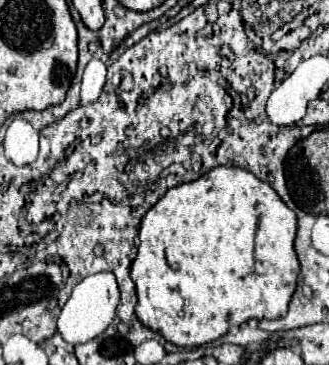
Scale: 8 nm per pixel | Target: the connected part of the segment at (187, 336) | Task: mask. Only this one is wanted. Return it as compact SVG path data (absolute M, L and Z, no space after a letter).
M215 167L213 171L201 175L199 179L191 181L191 183L183 183L177 187L171 187L159 201L155 207L151 207L145 217L141 219L141 229L139 229L139 247L137 247L137 257L131 265L131 279L137 287L137 307L135 307L135 315L137 319L161 333L165 337L165 341L177 345L177 347L199 347L199 345L207 345L213 343L215 339L219 339L221 335L225 335L231 327L241 325L245 321L249 321L251 317L255 319L277 319L283 317L287 313L287 305L289 299L295 291L297 285L297 275L299 275L299 261L293 249L293 241L295 241L295 231L297 231L297 217L295 213L281 201L281 197L275 193L275 189L257 179L253 173L241 169L241 167Z

